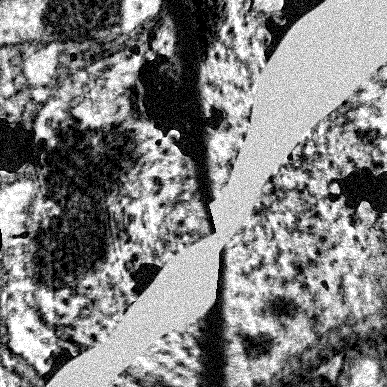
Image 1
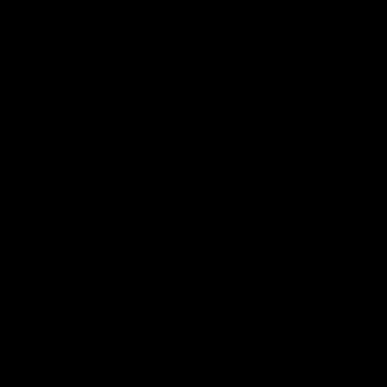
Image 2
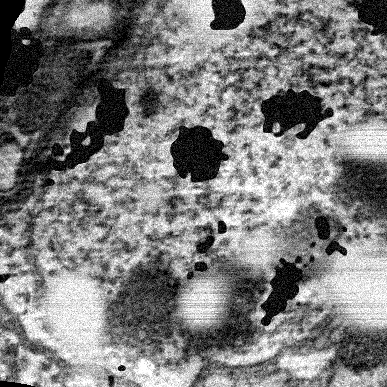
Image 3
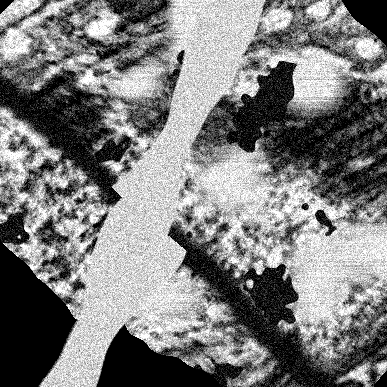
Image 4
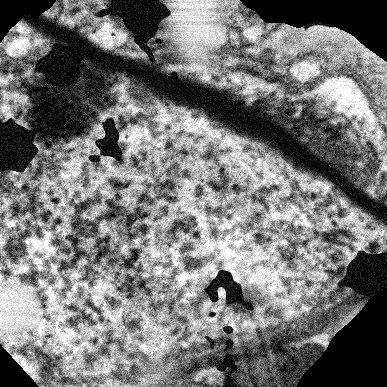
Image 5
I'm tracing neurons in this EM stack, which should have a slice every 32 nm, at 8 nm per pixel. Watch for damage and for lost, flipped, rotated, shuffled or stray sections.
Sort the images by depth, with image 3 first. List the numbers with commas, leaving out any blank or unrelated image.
3, 1, 5, 4

